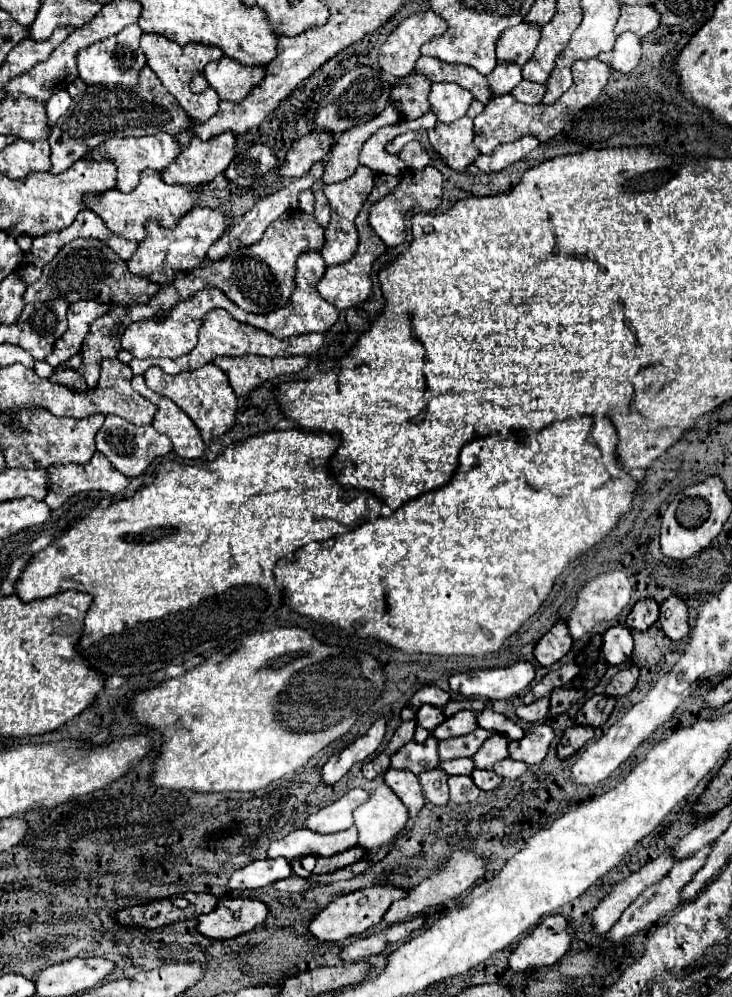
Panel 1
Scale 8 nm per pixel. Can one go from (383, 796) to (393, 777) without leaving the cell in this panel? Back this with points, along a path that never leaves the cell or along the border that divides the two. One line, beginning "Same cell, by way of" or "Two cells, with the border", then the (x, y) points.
Two cells, with the border (385, 782), (389, 785), (389, 788), (393, 789), (393, 792), (397, 794), (409, 811), (406, 828), (396, 839)

